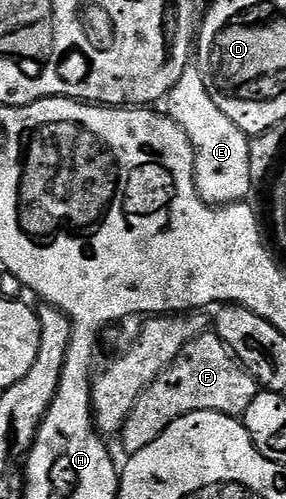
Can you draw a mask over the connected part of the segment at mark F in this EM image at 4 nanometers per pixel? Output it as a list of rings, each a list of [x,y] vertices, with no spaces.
[[[202,331],[190,340],[176,360],[160,372],[157,380],[137,399],[121,427],[119,439],[126,453],[132,454],[143,450],[143,446],[151,446],[151,442],[155,442],[155,438],[159,438],[159,434],[171,426],[171,422],[192,412],[211,410],[228,416],[244,417],[247,406],[251,406],[258,391],[256,378],[238,362],[227,345],[218,338],[216,331]]]

